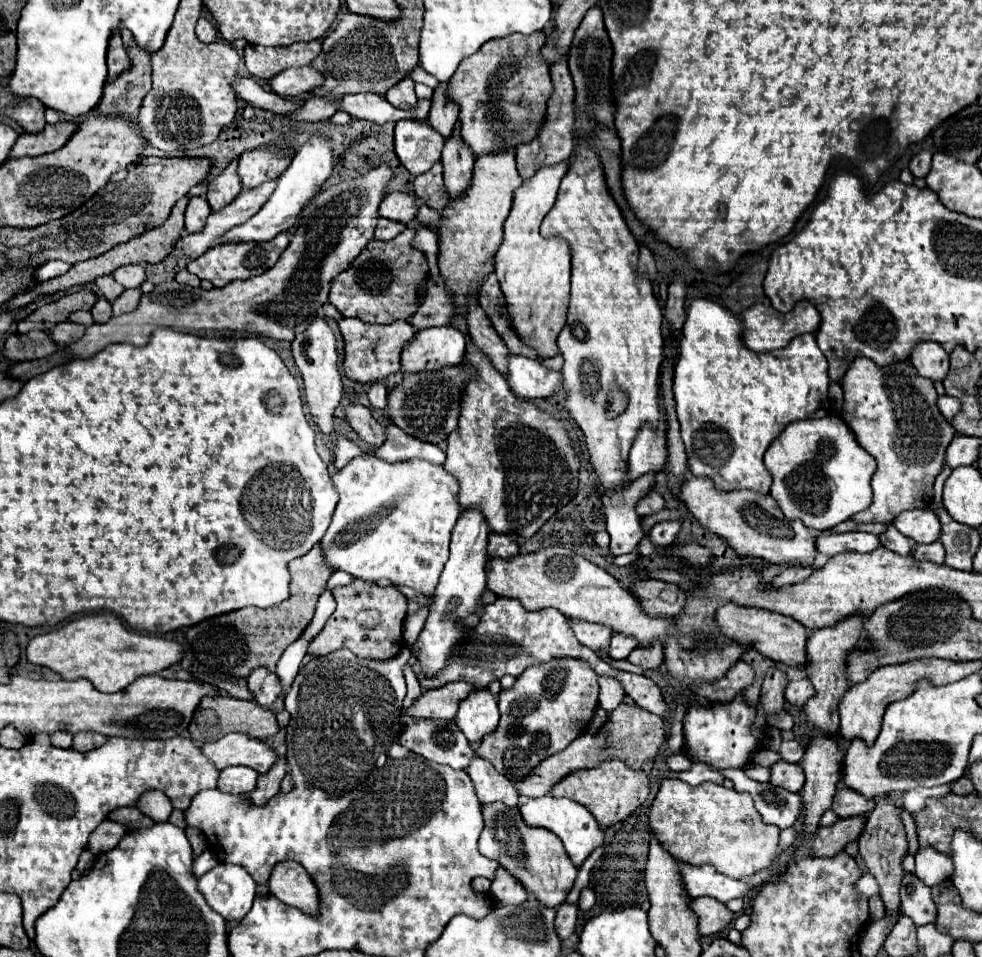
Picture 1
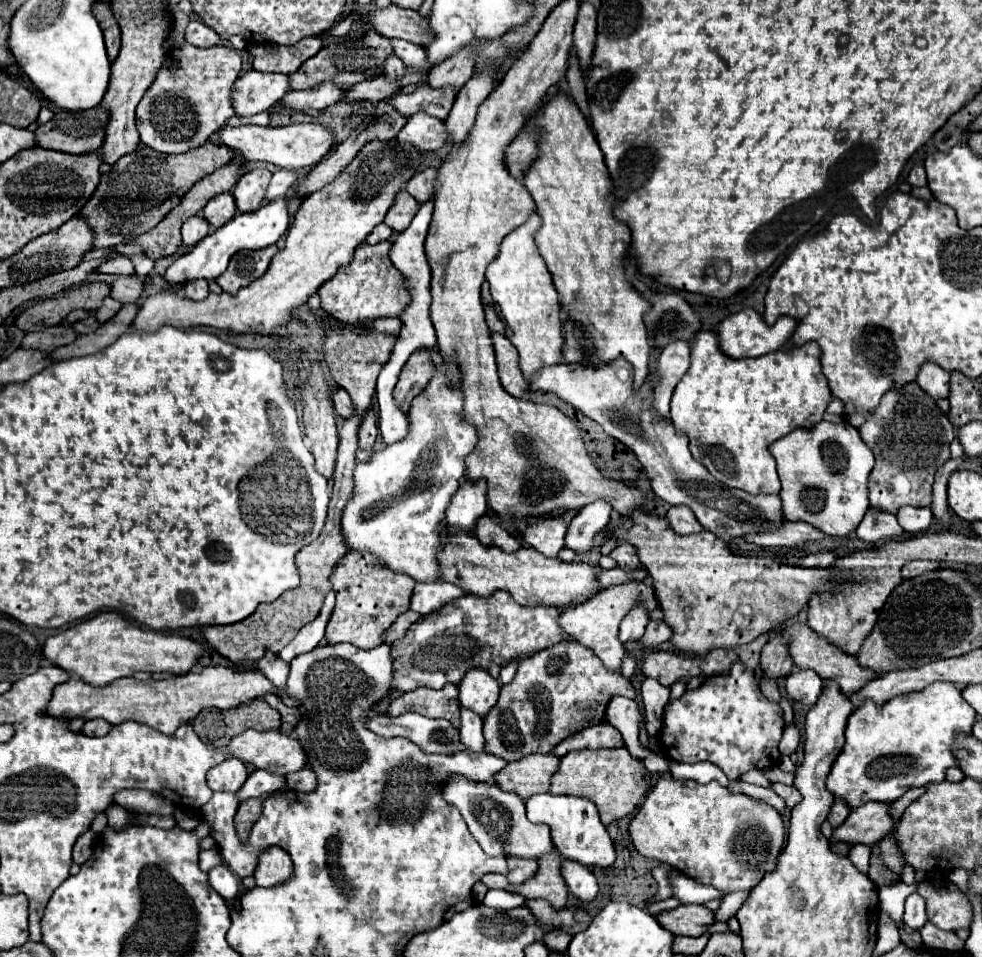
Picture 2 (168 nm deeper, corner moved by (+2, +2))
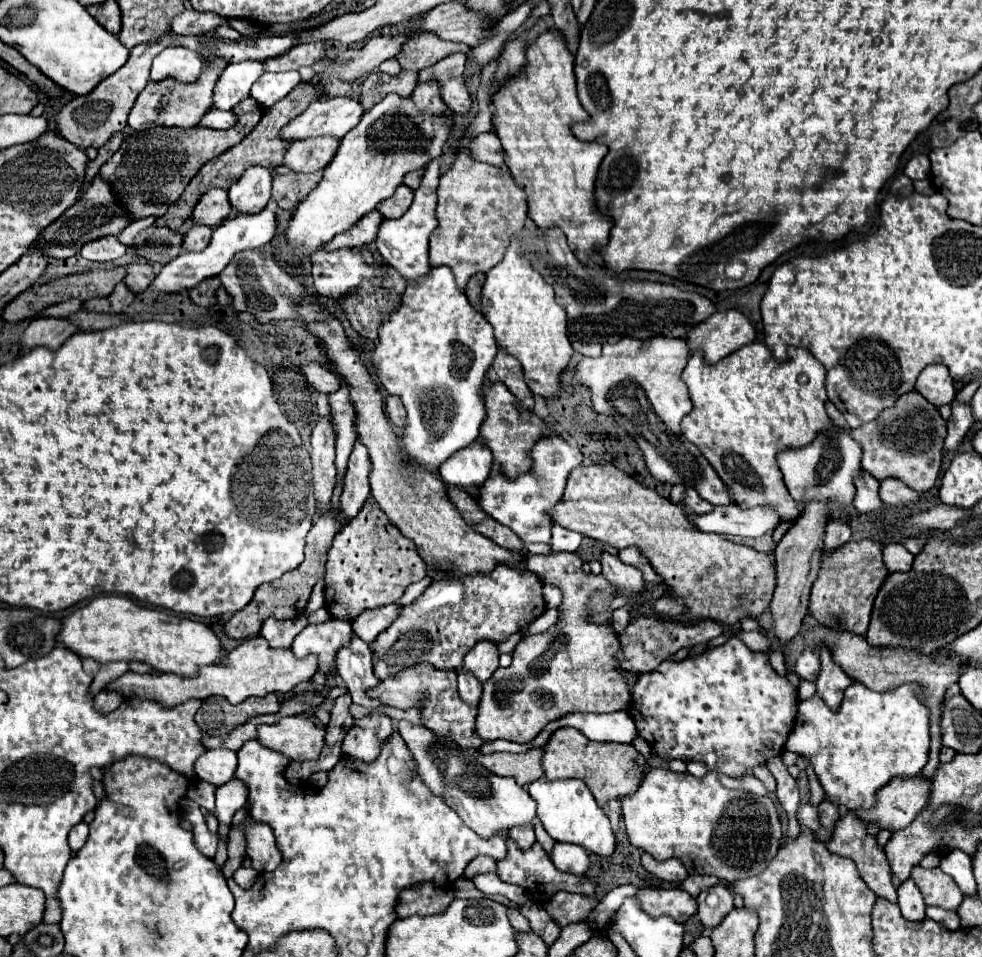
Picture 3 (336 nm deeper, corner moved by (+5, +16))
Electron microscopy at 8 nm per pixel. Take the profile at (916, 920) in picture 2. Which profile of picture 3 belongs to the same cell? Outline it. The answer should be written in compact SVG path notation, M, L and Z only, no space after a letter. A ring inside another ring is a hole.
M908 878L906 882L900 884L898 888L898 906L902 910L902 916L906 920L912 920L912 922L920 922L924 918L924 910L926 910L926 904L922 900L922 894L918 890L918 886L914 884L912 878Z

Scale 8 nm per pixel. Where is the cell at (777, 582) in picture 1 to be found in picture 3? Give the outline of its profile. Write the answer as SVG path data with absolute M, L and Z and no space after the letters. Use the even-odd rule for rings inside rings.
M830 520L824 530L824 552L840 548L850 540L850 528L840 520Z

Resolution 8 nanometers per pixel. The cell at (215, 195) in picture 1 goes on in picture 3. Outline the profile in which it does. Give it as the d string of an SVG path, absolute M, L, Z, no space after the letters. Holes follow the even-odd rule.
M212 188L198 200L192 212L192 220L196 224L206 224L214 228L214 224L226 220L230 212L232 212L232 204L228 200L228 192L222 188Z

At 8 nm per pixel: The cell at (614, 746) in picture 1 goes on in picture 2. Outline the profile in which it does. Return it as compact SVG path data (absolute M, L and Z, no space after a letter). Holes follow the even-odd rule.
M531 754L517 762L509 762L493 780L501 790L515 792L519 798L527 800L533 794L549 790L549 780L557 770L559 760L561 758L551 754Z

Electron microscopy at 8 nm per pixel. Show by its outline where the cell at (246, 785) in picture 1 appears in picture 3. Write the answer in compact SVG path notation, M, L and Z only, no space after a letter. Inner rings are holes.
M218 748L218 750L204 752L196 760L194 770L196 770L200 780L206 780L214 786L222 786L222 784L226 784L228 780L234 778L236 766L238 766L236 752L226 750L226 748Z

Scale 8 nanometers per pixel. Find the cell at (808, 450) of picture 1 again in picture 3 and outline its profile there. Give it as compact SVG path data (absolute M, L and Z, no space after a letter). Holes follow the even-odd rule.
M832 424L826 430L820 430L816 438L802 448L786 448L778 452L776 460L780 466L780 472L784 474L786 488L790 496L796 500L800 514L795 520L782 522L776 527L773 532L775 545L801 516L810 502L826 502L826 504L834 504L836 508L848 508L854 504L854 496L856 496L854 480L862 474L860 458L862 458L862 446L850 436L848 428L840 428L836 424Z

